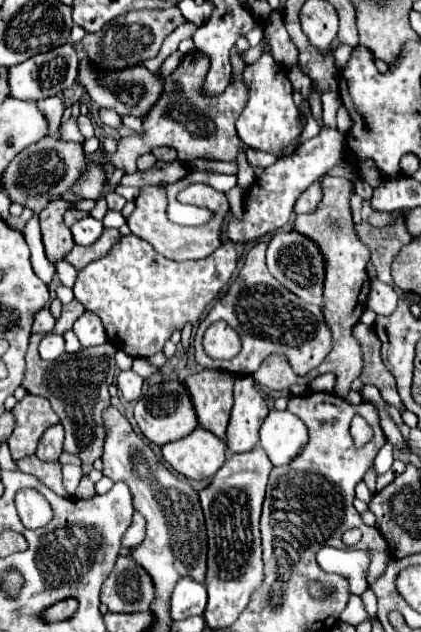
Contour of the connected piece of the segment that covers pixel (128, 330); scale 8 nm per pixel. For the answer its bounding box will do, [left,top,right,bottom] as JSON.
[73,235,237,357]

